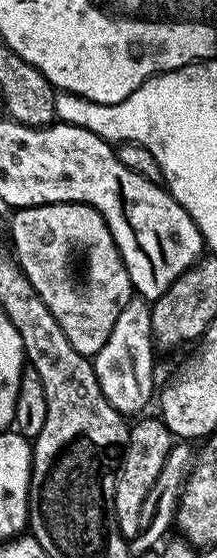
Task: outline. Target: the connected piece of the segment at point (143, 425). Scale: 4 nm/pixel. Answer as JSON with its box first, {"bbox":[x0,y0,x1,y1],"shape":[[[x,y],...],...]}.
{"bbox":[115,417,173,538],"shape":[[[140,417],[139,423],[132,425],[127,431],[127,445],[122,447],[119,468],[115,475],[115,519],[124,538],[135,537],[141,524],[141,504],[145,504],[145,496],[151,494],[157,476],[161,476],[161,468],[165,468],[165,460],[173,445],[173,437],[169,428],[158,417]]]}

